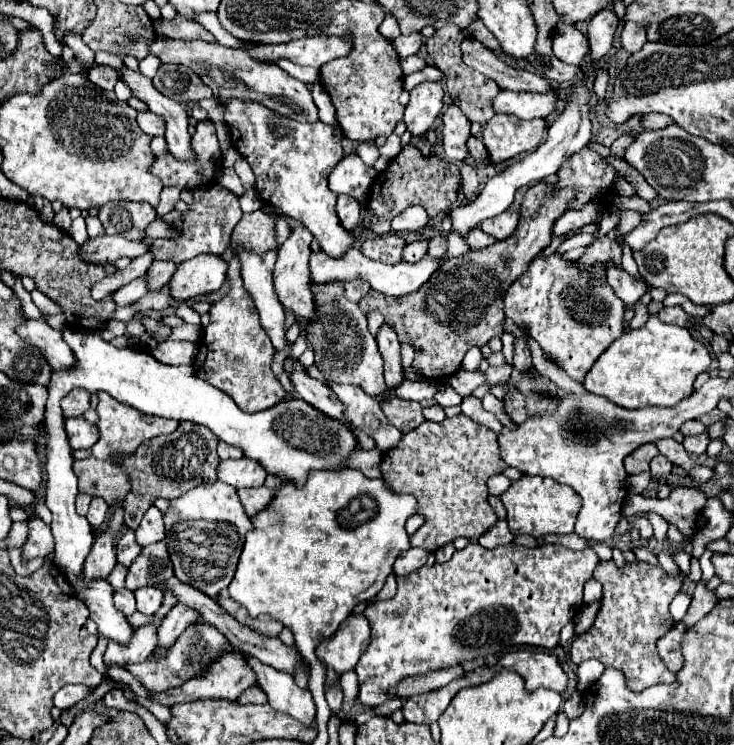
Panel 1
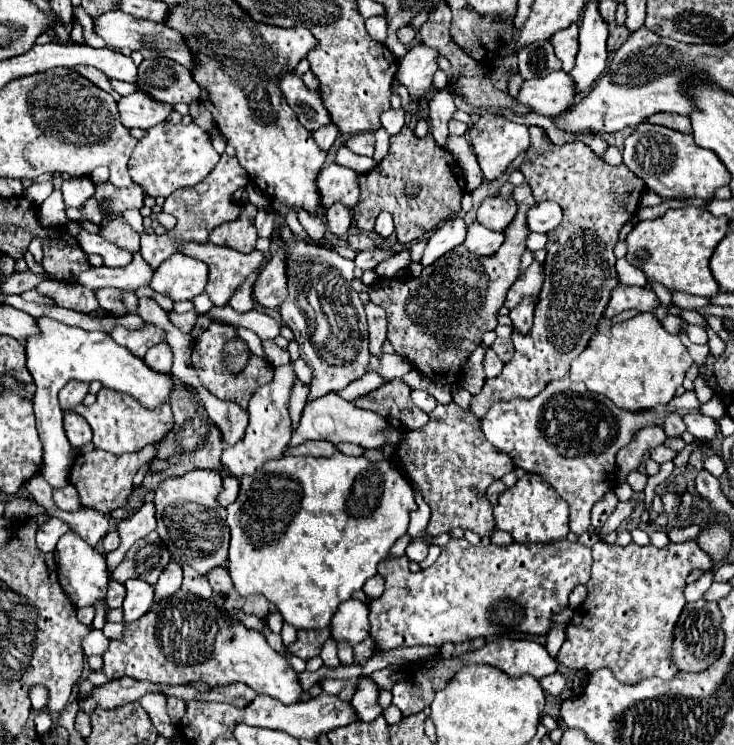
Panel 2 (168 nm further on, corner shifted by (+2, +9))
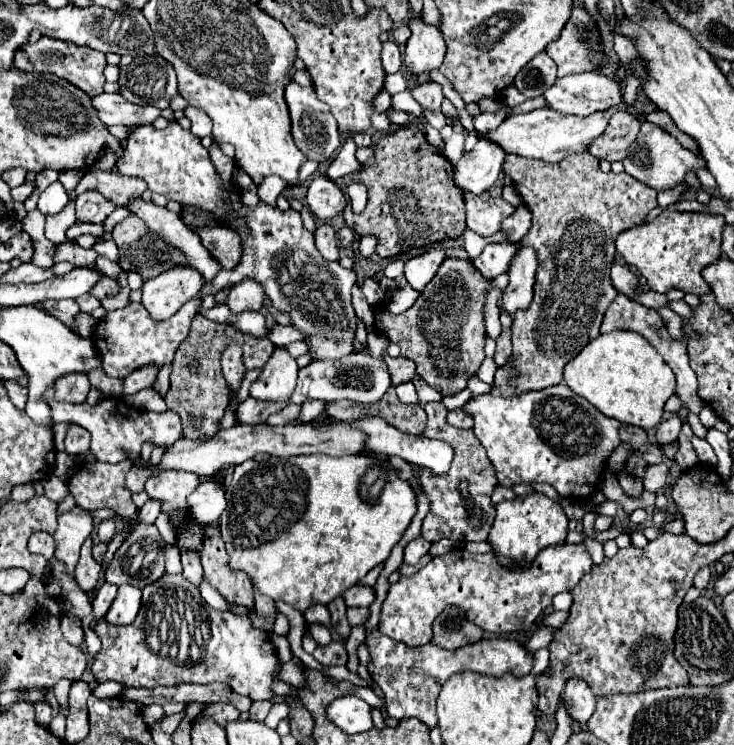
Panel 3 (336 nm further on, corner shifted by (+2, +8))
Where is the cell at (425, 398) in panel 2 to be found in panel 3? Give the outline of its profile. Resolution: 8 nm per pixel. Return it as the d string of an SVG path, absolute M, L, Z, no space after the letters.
M407 381L407 383L401 383L395 387L397 389L397 397L401 403L419 403L419 397L417 397L417 389L413 385L413 381Z

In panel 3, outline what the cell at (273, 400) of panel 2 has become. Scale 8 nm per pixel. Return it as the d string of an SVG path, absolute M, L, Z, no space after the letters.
M279 347L263 367L261 377L251 385L251 397L259 401L283 401L289 403L295 383L297 383L297 363L287 353L285 347Z

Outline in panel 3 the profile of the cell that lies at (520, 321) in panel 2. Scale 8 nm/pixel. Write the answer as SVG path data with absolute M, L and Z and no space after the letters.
M519 247L519 253L513 259L509 269L509 285L503 293L503 309L507 313L517 313L519 309L527 309L533 297L537 271L537 253L531 247Z

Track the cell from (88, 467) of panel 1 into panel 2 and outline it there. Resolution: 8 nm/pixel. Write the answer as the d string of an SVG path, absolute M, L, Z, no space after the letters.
M151 444L131 456L111 456L103 450L93 450L87 454L79 454L73 462L71 474L69 474L69 482L77 488L81 504L95 508L101 514L111 514L117 508L123 508L127 504L127 498L133 492L133 476L139 470L141 464L151 462L155 456L157 446Z

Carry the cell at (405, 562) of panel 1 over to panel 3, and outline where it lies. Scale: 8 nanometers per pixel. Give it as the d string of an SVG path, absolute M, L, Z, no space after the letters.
M417 537L417 539L413 539L407 547L405 547L405 563L407 565L415 565L423 555L427 555L429 553L429 547L431 547L431 543L427 541L427 539L423 539L423 537Z

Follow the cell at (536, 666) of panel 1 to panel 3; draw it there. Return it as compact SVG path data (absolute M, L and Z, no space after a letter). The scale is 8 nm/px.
M375 629L367 633L367 647L371 653L369 673L373 675L373 679L379 683L379 687L387 697L387 715L393 719L417 717L423 723L427 723L431 729L437 725L435 699L443 683L453 673L477 671L493 677L503 677L505 673L513 673L517 677L523 677L531 673L535 661L531 651L527 651L519 641L511 641L511 639L481 639L473 645L465 645L463 649L445 651L433 643L427 643L423 647L409 647L391 641L391 637L385 637Z

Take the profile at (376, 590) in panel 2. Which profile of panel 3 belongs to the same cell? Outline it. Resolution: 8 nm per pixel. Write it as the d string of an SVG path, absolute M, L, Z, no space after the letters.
M353 585L351 589L347 589L343 593L343 599L345 599L347 607L353 607L353 605L369 607L375 601L375 589L367 587L367 585Z

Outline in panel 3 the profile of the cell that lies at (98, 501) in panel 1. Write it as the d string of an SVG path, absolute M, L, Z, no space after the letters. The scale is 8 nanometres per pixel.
M89 537L81 547L81 559L79 559L77 571L75 571L79 587L83 591L89 591L91 587L95 587L99 581L99 573L101 573L101 565L93 559L93 539Z

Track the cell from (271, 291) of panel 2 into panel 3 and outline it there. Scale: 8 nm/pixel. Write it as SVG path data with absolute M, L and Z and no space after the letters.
M241 281L235 285L227 297L227 305L233 313L241 311L261 311L265 307L267 295L263 293L263 285L255 281Z

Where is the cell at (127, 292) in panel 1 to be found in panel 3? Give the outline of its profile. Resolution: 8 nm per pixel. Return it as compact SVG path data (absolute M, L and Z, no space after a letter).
M87 293L87 295L79 297L79 299L77 299L77 303L79 303L81 311L85 311L85 313L91 313L91 311L95 311L97 307L101 307L101 301L99 301L97 297L91 297L91 293Z

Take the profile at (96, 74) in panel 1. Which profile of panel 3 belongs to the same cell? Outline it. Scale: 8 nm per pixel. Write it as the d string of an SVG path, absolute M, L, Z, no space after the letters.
M41 37L37 43L25 43L17 53L15 53L15 63L17 69L21 71L41 71L41 73L57 73L57 77L67 79L75 87L83 89L89 95L99 95L103 93L105 77L103 77L103 67L107 65L105 55L89 49L75 45L71 41L59 41L59 39L49 39Z

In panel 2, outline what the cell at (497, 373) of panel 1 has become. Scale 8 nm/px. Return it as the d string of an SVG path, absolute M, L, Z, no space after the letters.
M491 348L486 350L483 360L483 368L485 368L487 378L497 377L499 376L499 372L503 370L503 362L501 362L497 354Z

